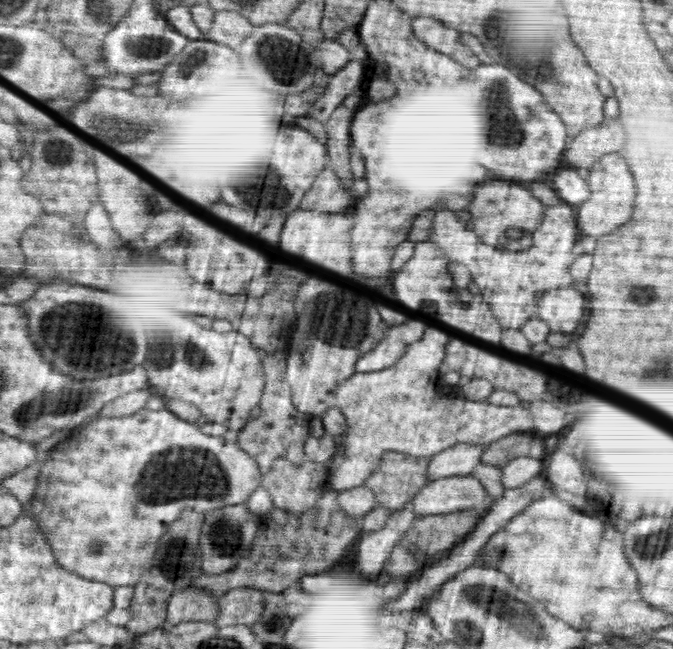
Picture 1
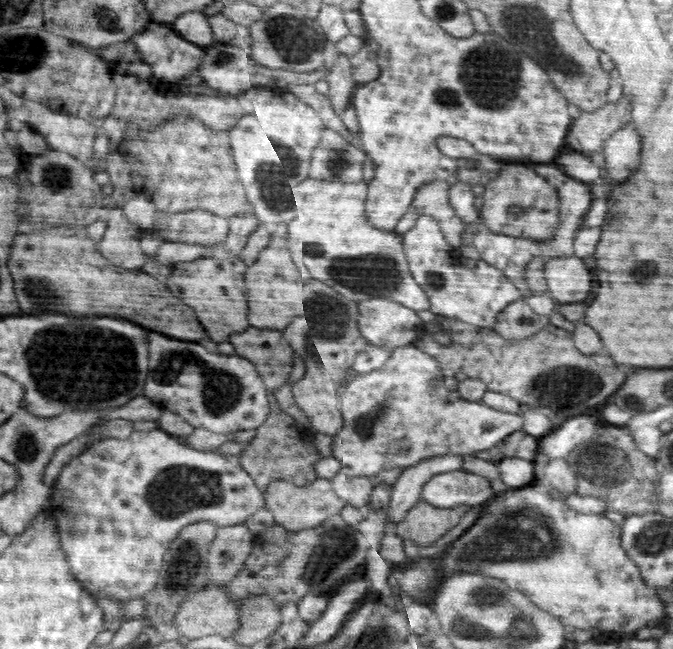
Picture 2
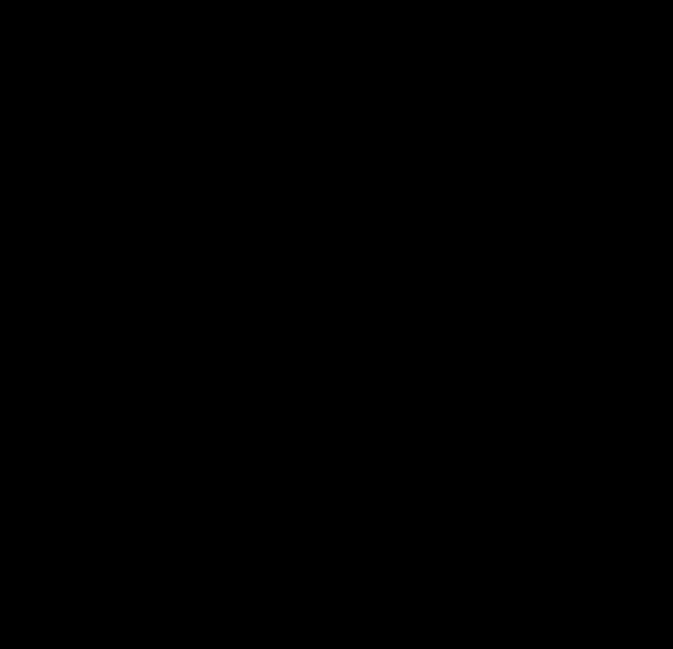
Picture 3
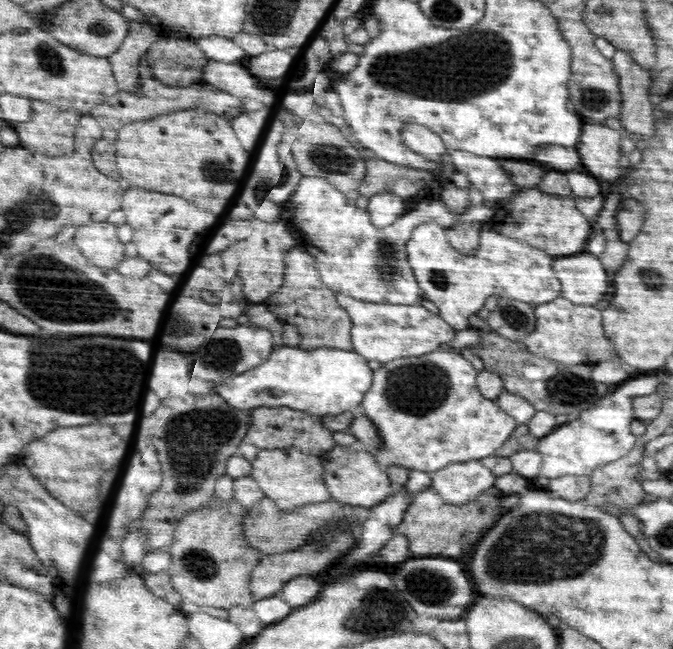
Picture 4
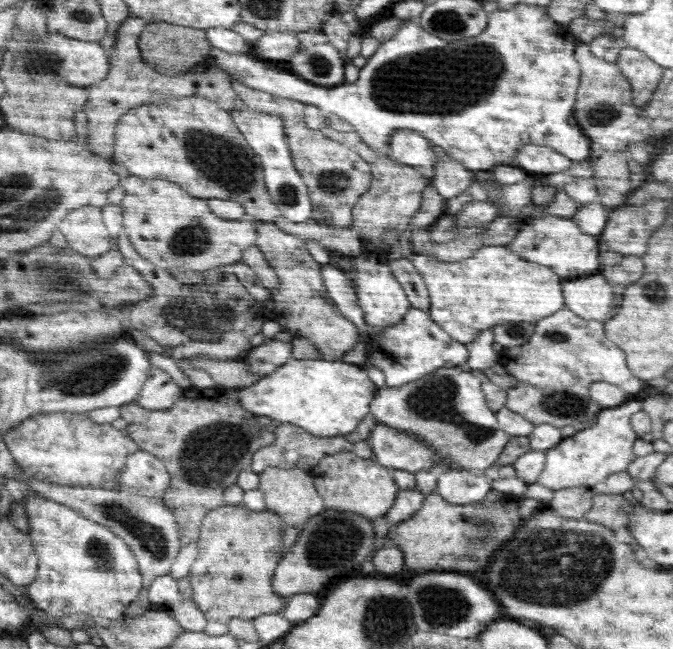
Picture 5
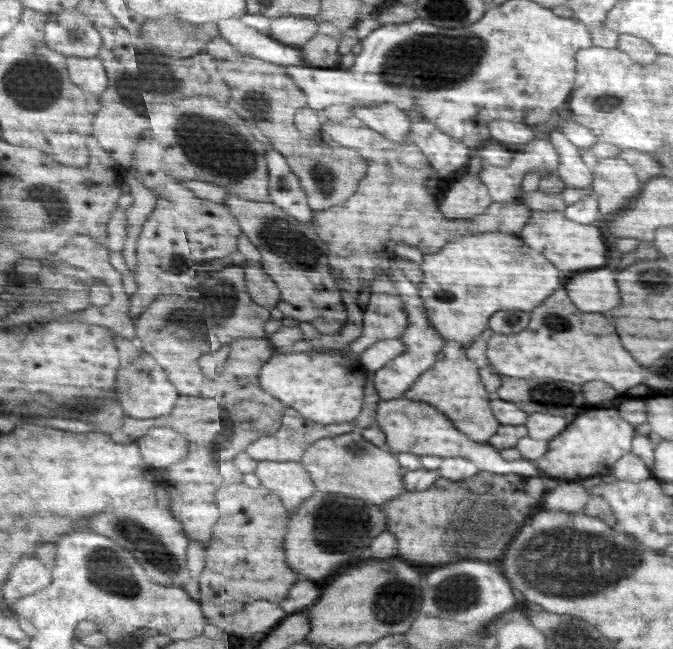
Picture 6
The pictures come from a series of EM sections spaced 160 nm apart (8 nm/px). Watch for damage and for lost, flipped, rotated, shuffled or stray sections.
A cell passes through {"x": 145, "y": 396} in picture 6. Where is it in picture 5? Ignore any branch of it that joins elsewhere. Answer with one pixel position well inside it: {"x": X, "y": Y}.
{"x": 160, "y": 393}

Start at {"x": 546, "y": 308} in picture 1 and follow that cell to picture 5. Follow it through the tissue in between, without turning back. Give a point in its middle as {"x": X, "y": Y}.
{"x": 592, "y": 298}

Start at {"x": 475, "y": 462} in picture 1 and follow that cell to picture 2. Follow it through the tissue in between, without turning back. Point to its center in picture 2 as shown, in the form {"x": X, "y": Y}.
{"x": 405, "y": 493}

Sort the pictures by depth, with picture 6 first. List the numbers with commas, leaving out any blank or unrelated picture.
6, 5, 4, 2, 1

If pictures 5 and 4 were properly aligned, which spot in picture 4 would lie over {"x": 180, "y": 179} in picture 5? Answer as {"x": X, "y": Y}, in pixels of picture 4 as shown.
{"x": 191, "y": 196}

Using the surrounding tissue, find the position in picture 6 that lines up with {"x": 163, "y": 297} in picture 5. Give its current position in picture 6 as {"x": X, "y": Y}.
{"x": 165, "y": 310}

